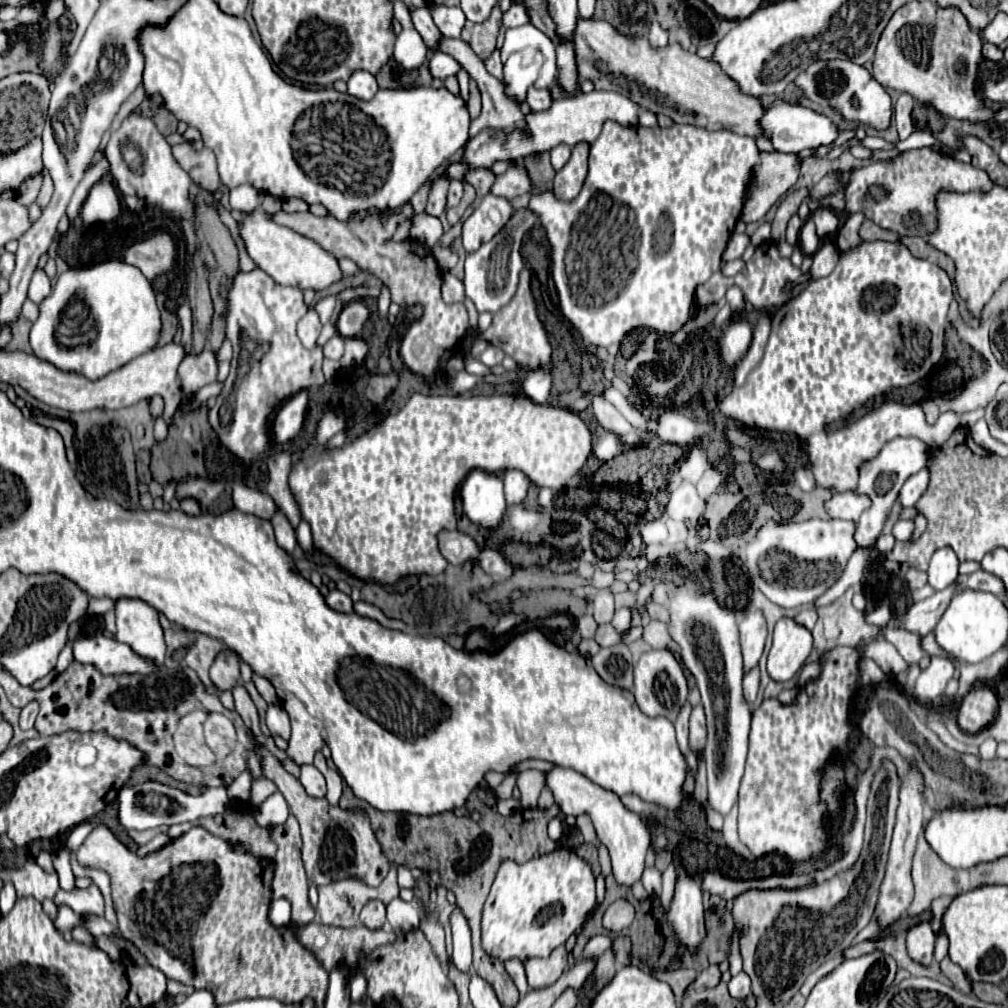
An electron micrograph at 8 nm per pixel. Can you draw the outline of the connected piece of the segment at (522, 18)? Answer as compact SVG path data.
M512 5L508 11L504 11L502 27L500 27L500 33L498 33L498 47L500 47L500 41L504 39L506 29L520 27L520 25L526 25L526 23L528 23L528 17L526 17L526 9L522 9L522 5Z

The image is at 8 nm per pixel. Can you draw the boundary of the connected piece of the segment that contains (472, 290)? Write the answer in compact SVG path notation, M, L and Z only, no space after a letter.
M524 207L520 211L514 211L514 215L510 217L510 221L504 225L504 229L500 233L496 233L488 243L484 243L478 251L468 253L466 255L466 263L464 263L464 287L466 287L466 297L476 305L478 311L488 311L488 313L496 313L500 307L504 307L518 285L518 275L524 267L522 255L520 255L520 247L524 241L524 235L534 229L538 225L538 215Z

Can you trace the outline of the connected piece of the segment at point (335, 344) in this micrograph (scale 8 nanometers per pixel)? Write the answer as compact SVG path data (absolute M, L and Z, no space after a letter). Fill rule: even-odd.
M336 333L336 335L334 335L334 337L324 345L324 357L340 361L342 355L344 355L344 339Z

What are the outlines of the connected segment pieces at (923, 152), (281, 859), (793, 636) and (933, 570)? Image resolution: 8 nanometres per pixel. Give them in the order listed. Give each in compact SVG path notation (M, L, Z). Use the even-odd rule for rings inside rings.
M928 147L906 151L894 161L870 163L866 167L854 169L840 175L840 189L844 193L846 209L850 213L864 213L874 219L882 229L890 229L906 237L930 237L938 229L936 215L936 195L940 191L948 193L988 193L994 187L988 173L966 163L958 163L944 153L934 153Z
M294 815L288 817L288 821L284 825L278 825L272 829L274 833L274 841L278 841L278 853L274 857L276 863L276 871L274 871L274 881L272 881L272 893L274 897L286 897L292 903L292 921L298 925L308 925L314 921L316 909L310 905L308 899L308 877L306 877L306 869L302 865L302 839L300 839L300 829L298 829L298 821Z
M780 619L774 627L774 643L768 653L768 675L778 683L794 679L812 649L808 629L802 629L792 619Z
M938 549L928 567L928 583L934 589L946 589L958 577L958 557L952 549Z

